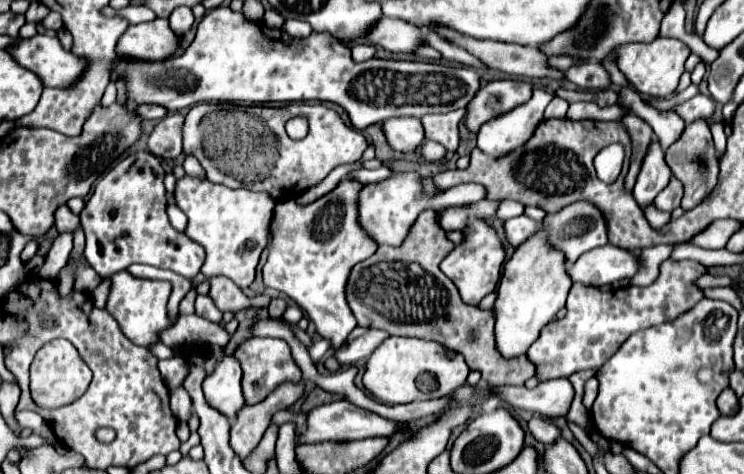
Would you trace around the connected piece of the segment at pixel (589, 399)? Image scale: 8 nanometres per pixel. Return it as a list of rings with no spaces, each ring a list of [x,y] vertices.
[[[591,377],[591,379],[587,379],[587,383],[585,383],[585,393],[583,393],[583,405],[587,407],[587,409],[591,409],[591,405],[593,405],[593,401],[595,401],[595,397],[597,397],[597,379],[595,377]]]

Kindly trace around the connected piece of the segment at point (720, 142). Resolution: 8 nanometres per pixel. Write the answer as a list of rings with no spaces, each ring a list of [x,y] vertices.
[[[711,123],[711,133],[713,133],[713,141],[715,141],[715,149],[721,155],[725,151],[725,131],[723,131],[723,123]]]

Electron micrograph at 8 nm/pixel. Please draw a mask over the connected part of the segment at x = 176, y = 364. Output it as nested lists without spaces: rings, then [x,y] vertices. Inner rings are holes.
[[[169,359],[159,361],[159,371],[161,371],[161,377],[169,389],[181,387],[185,373],[189,373],[189,371],[183,371],[183,361],[169,361]]]

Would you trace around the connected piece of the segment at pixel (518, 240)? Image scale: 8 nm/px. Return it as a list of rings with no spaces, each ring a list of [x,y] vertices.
[[[519,215],[513,217],[509,221],[505,221],[505,231],[507,231],[507,239],[511,245],[521,245],[523,241],[527,241],[535,231],[539,229],[539,223],[529,219],[527,215]]]

